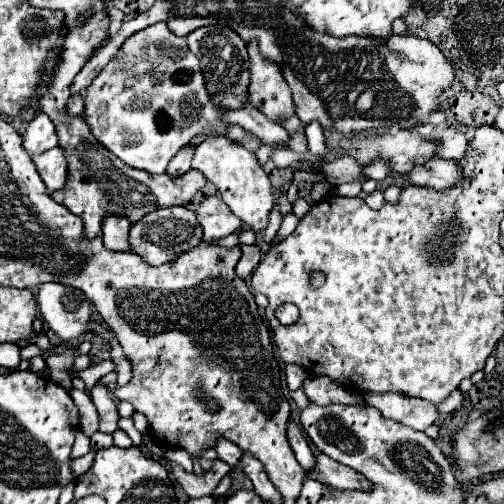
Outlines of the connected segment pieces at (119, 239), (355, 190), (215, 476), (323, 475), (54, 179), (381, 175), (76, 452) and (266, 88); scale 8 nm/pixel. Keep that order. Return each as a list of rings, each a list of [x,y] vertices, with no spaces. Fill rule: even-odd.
[[[107,214],[103,218],[103,244],[107,244],[111,250],[129,250],[127,228],[131,228],[131,222],[125,216]]]
[[[347,182],[347,184],[337,186],[337,188],[335,188],[335,194],[337,194],[337,196],[359,196],[361,190],[361,182]]]
[[[213,460],[213,468],[209,472],[205,472],[203,476],[197,476],[197,474],[187,474],[175,462],[169,462],[169,464],[171,464],[171,470],[173,470],[177,482],[187,492],[189,498],[203,498],[203,496],[213,494],[213,490],[219,486],[221,478],[231,470],[231,466],[223,464],[223,460]]]
[[[323,454],[317,456],[315,472],[309,472],[307,476],[337,490],[365,490],[365,492],[371,490],[371,482],[365,476]]]
[[[51,148],[39,156],[33,156],[33,162],[49,190],[49,194],[61,190],[67,180],[67,160],[61,148]]]
[[[375,162],[375,164],[367,166],[363,174],[367,179],[373,179],[377,182],[381,182],[381,180],[385,180],[385,176],[387,176],[387,174],[391,174],[391,166],[389,166],[389,164],[385,164],[385,162]]]
[[[77,427],[76,430],[76,436],[75,436],[75,443],[72,448],[72,457],[78,458],[85,454],[87,454],[90,451],[90,437],[85,436],[83,434],[80,427]]]
[[[255,42],[249,48],[249,70],[251,70],[251,84],[249,84],[249,98],[251,102],[267,114],[269,120],[277,122],[279,114],[293,114],[291,92],[287,82],[281,78],[281,68],[263,60],[255,48]]]

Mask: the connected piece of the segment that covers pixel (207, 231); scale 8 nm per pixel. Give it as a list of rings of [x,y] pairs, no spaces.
[[[217,196],[203,198],[195,210],[195,216],[203,228],[203,240],[217,240],[241,228],[241,220]]]

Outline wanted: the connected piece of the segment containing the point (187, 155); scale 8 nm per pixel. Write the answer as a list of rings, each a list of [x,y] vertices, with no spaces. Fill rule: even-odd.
[[[181,148],[179,154],[171,160],[171,164],[167,166],[167,174],[171,178],[177,178],[177,176],[183,176],[185,172],[191,170],[191,156],[193,156],[193,150],[191,148]]]

